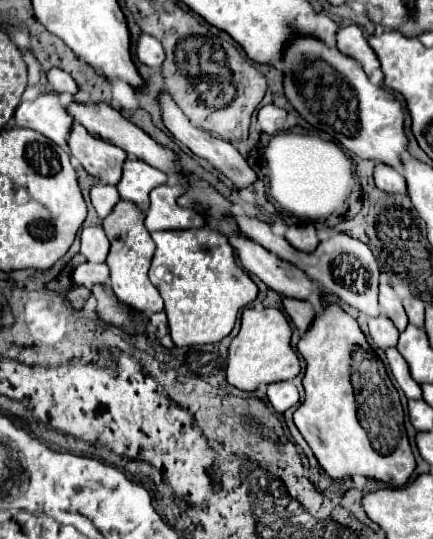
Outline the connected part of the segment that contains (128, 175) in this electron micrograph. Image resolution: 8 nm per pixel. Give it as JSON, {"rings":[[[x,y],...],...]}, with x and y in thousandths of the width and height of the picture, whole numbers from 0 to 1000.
{"rings":[[[314,295],[291,299],[282,314],[282,332],[268,343],[282,369],[314,377],[328,391],[342,391],[342,358],[360,343],[379,343],[388,336],[388,325],[370,314],[346,310],[342,302]]]}

